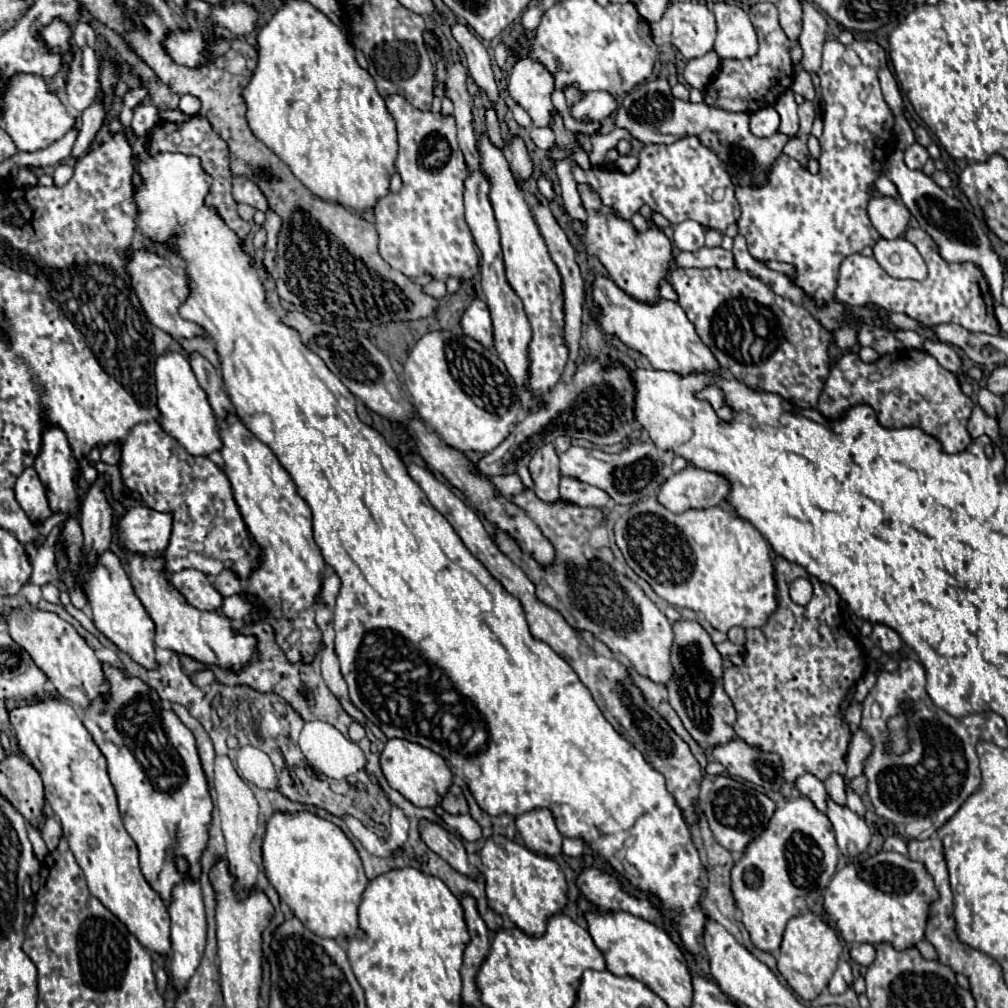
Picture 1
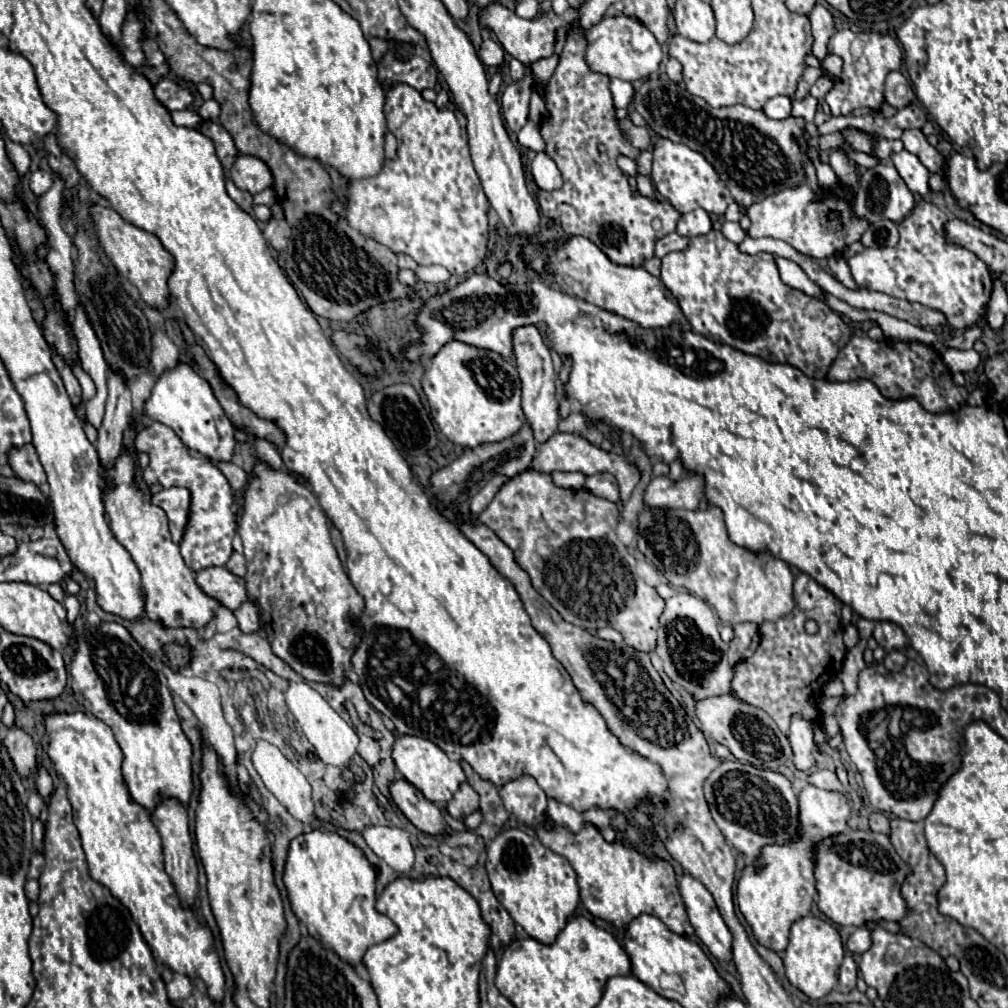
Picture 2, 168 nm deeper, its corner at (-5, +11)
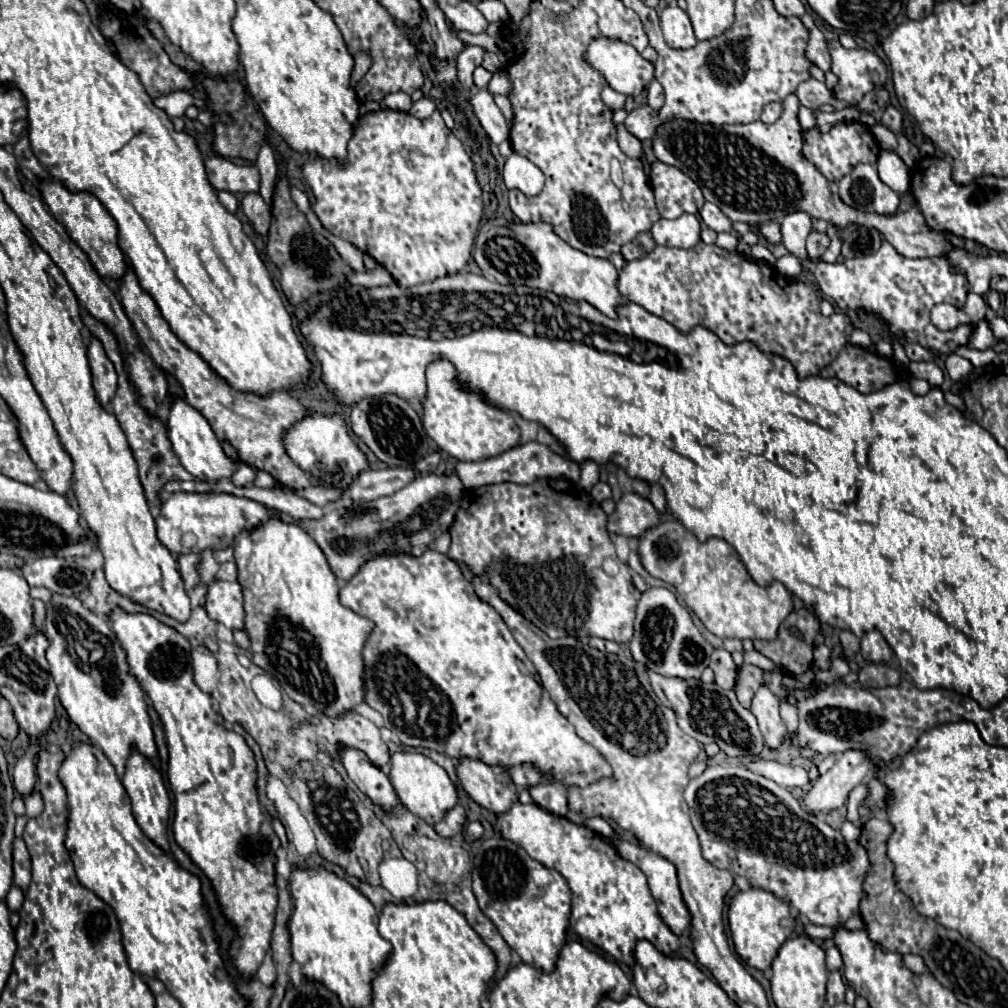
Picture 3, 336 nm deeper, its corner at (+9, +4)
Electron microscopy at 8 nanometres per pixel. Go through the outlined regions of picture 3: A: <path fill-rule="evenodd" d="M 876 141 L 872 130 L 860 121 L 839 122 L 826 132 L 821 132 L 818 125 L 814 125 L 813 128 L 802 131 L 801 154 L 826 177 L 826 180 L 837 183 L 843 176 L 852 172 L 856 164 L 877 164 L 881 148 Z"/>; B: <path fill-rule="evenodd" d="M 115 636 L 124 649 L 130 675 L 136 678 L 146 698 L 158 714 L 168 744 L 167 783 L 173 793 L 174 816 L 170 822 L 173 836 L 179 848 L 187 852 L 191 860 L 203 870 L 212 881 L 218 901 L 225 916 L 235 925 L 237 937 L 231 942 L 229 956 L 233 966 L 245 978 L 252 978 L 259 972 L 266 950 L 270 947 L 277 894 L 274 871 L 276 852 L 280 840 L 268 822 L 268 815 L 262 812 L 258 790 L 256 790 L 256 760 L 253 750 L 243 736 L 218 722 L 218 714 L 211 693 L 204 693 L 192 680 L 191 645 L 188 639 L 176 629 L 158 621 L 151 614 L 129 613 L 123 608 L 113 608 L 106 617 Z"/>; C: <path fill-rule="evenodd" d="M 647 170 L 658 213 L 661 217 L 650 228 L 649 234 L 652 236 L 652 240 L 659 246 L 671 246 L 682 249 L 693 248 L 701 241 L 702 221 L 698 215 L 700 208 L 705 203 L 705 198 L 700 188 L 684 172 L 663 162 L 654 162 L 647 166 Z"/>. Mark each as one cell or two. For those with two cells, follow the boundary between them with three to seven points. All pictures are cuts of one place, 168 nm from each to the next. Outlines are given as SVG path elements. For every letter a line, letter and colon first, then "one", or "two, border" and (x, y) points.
A: one
B: one
C: two, border (697, 216), (686, 212), (675, 218), (661, 217)

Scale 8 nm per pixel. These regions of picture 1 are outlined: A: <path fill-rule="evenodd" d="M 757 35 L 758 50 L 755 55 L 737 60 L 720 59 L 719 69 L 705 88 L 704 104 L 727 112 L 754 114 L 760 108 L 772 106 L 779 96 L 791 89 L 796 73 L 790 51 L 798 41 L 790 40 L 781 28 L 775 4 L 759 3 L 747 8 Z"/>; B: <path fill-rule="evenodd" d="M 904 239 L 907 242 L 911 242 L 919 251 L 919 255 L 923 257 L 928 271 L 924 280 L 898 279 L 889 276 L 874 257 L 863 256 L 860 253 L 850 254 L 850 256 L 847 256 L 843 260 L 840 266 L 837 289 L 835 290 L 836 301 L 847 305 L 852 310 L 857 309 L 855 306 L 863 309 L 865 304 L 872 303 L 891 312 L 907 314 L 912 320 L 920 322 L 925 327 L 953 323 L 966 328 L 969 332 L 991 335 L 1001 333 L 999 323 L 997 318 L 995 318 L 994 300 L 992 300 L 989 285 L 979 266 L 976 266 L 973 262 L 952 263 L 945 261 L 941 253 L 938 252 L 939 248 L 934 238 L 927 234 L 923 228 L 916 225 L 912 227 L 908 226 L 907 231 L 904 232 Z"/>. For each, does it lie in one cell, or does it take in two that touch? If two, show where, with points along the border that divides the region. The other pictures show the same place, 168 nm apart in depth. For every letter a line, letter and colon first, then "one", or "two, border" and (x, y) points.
A: one
B: one

